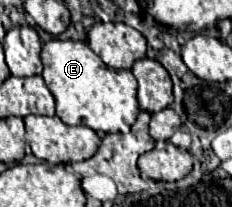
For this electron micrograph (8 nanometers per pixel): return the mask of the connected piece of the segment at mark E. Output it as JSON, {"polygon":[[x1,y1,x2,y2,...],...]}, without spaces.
{"polygon":[[52,38,42,46,42,64,44,72,42,78,52,92,56,100,56,116,66,124,82,124,92,130,102,132,130,132,136,116,138,116,137,81,130,70,114,70,102,64,102,60,88,48,86,42,74,42,74,40,58,40]]}

